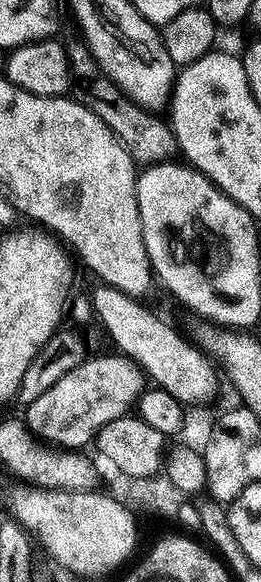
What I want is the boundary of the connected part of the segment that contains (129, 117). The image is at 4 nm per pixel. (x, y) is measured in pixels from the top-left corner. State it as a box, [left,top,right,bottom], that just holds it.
[79,78,178,166]

